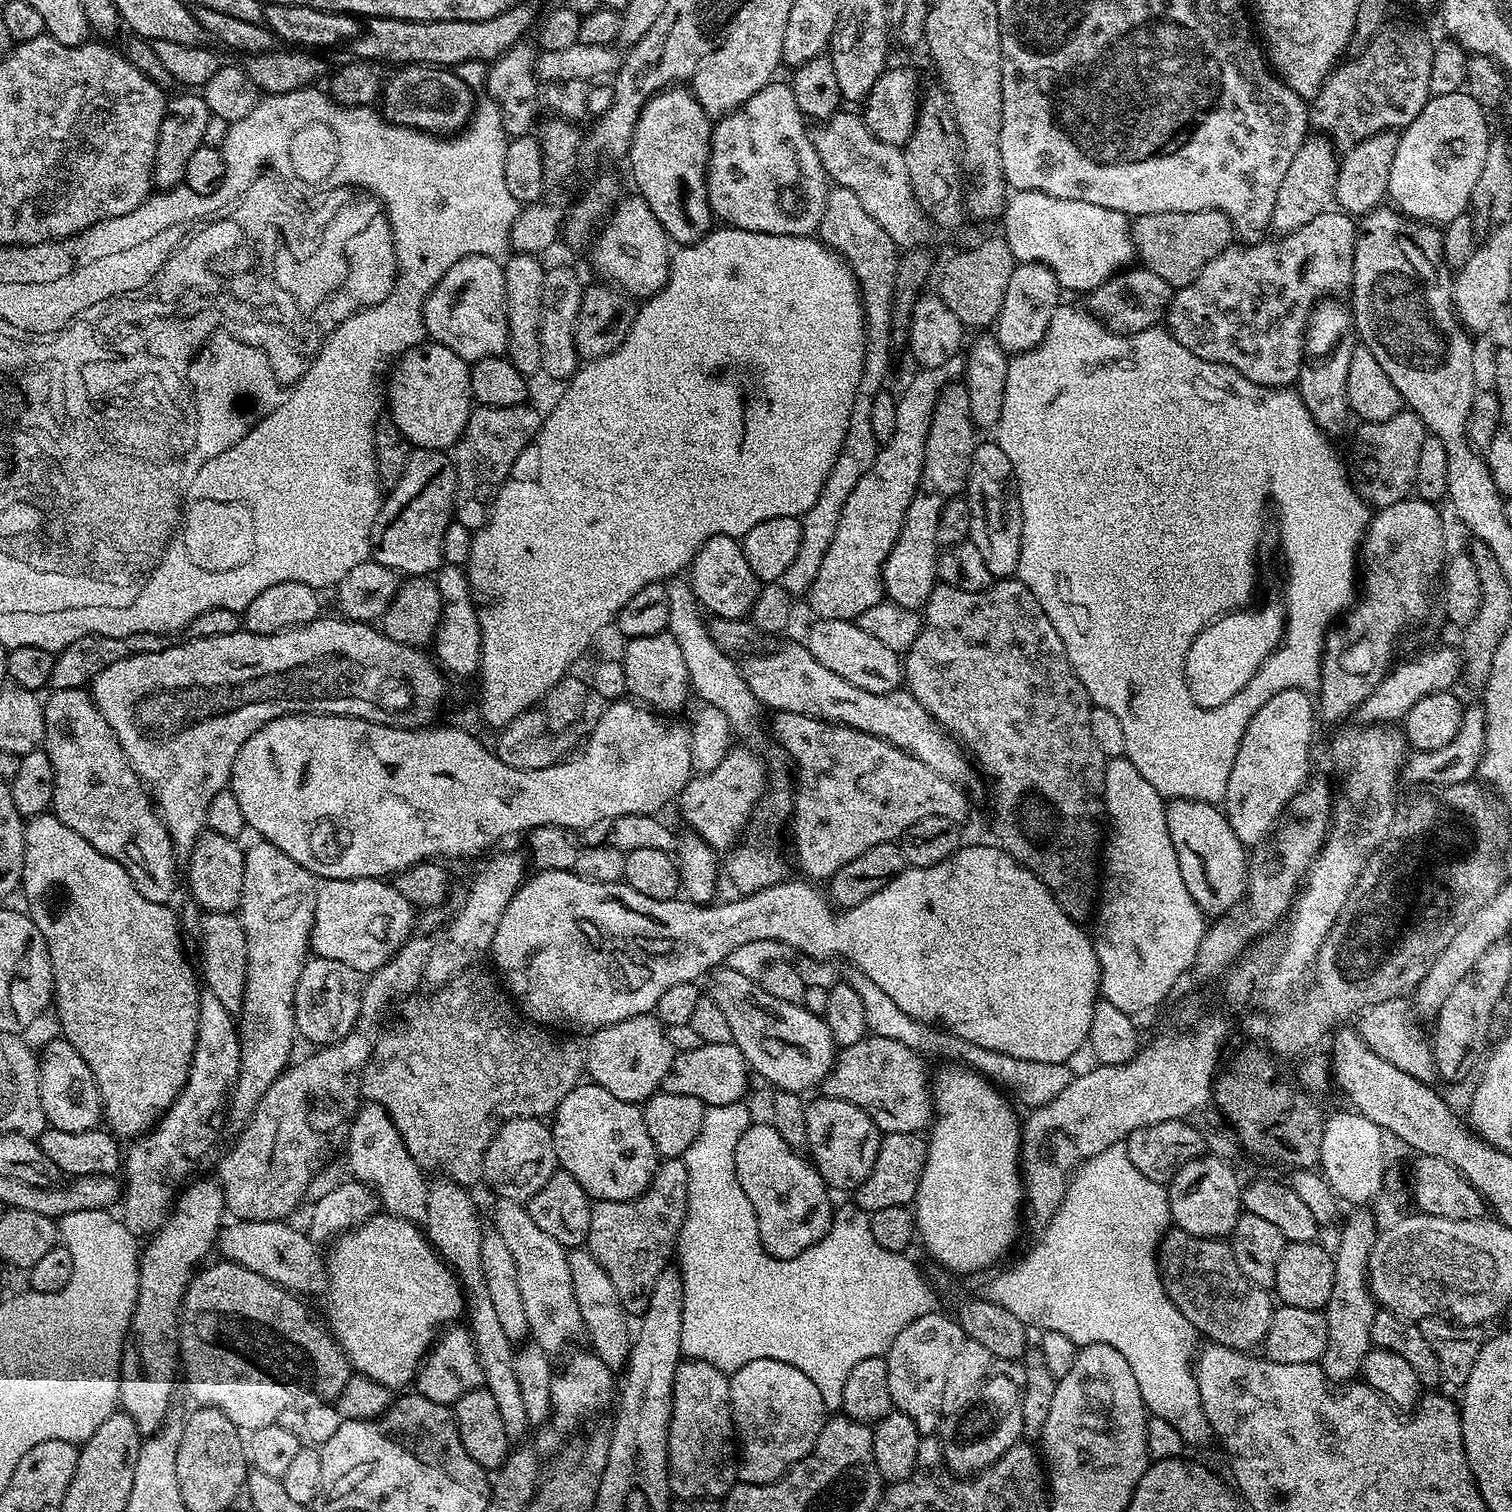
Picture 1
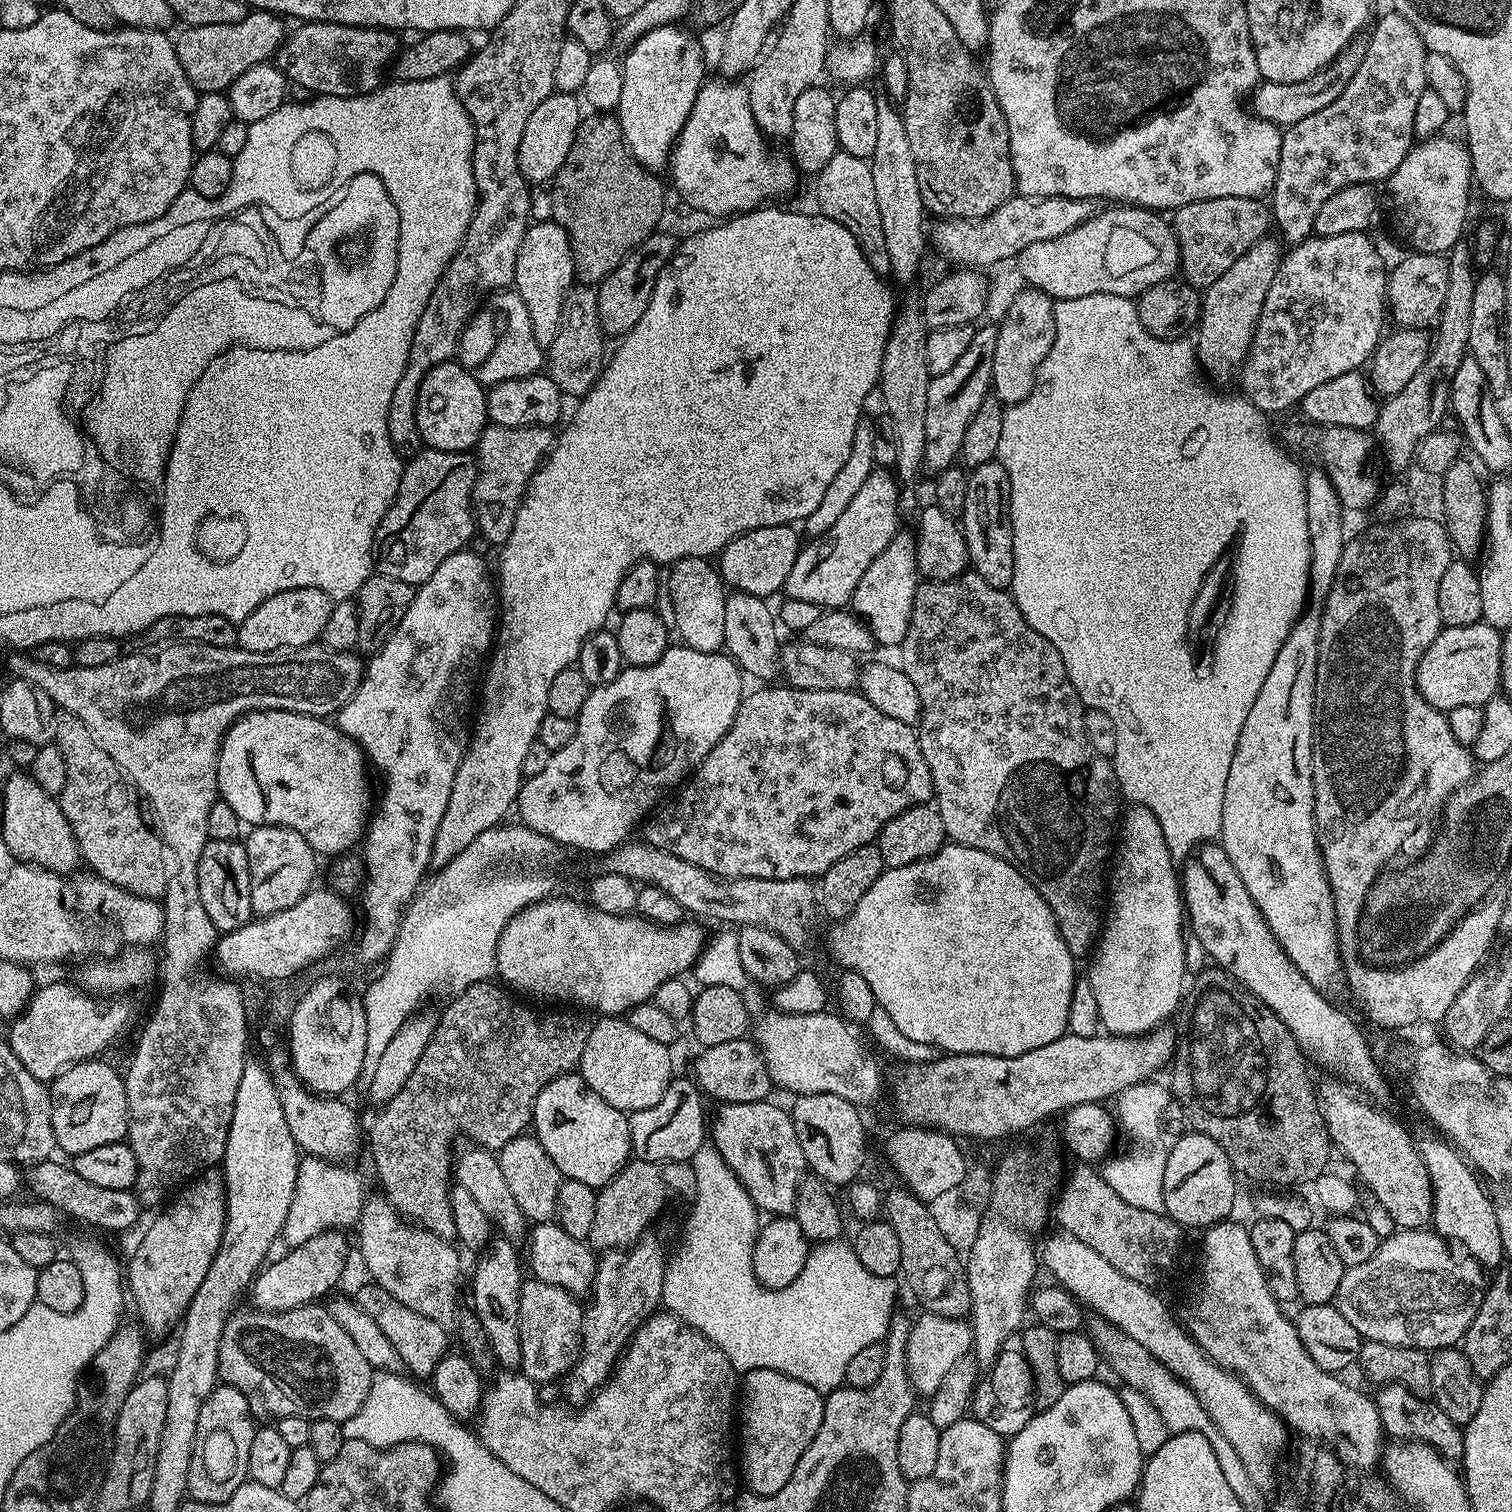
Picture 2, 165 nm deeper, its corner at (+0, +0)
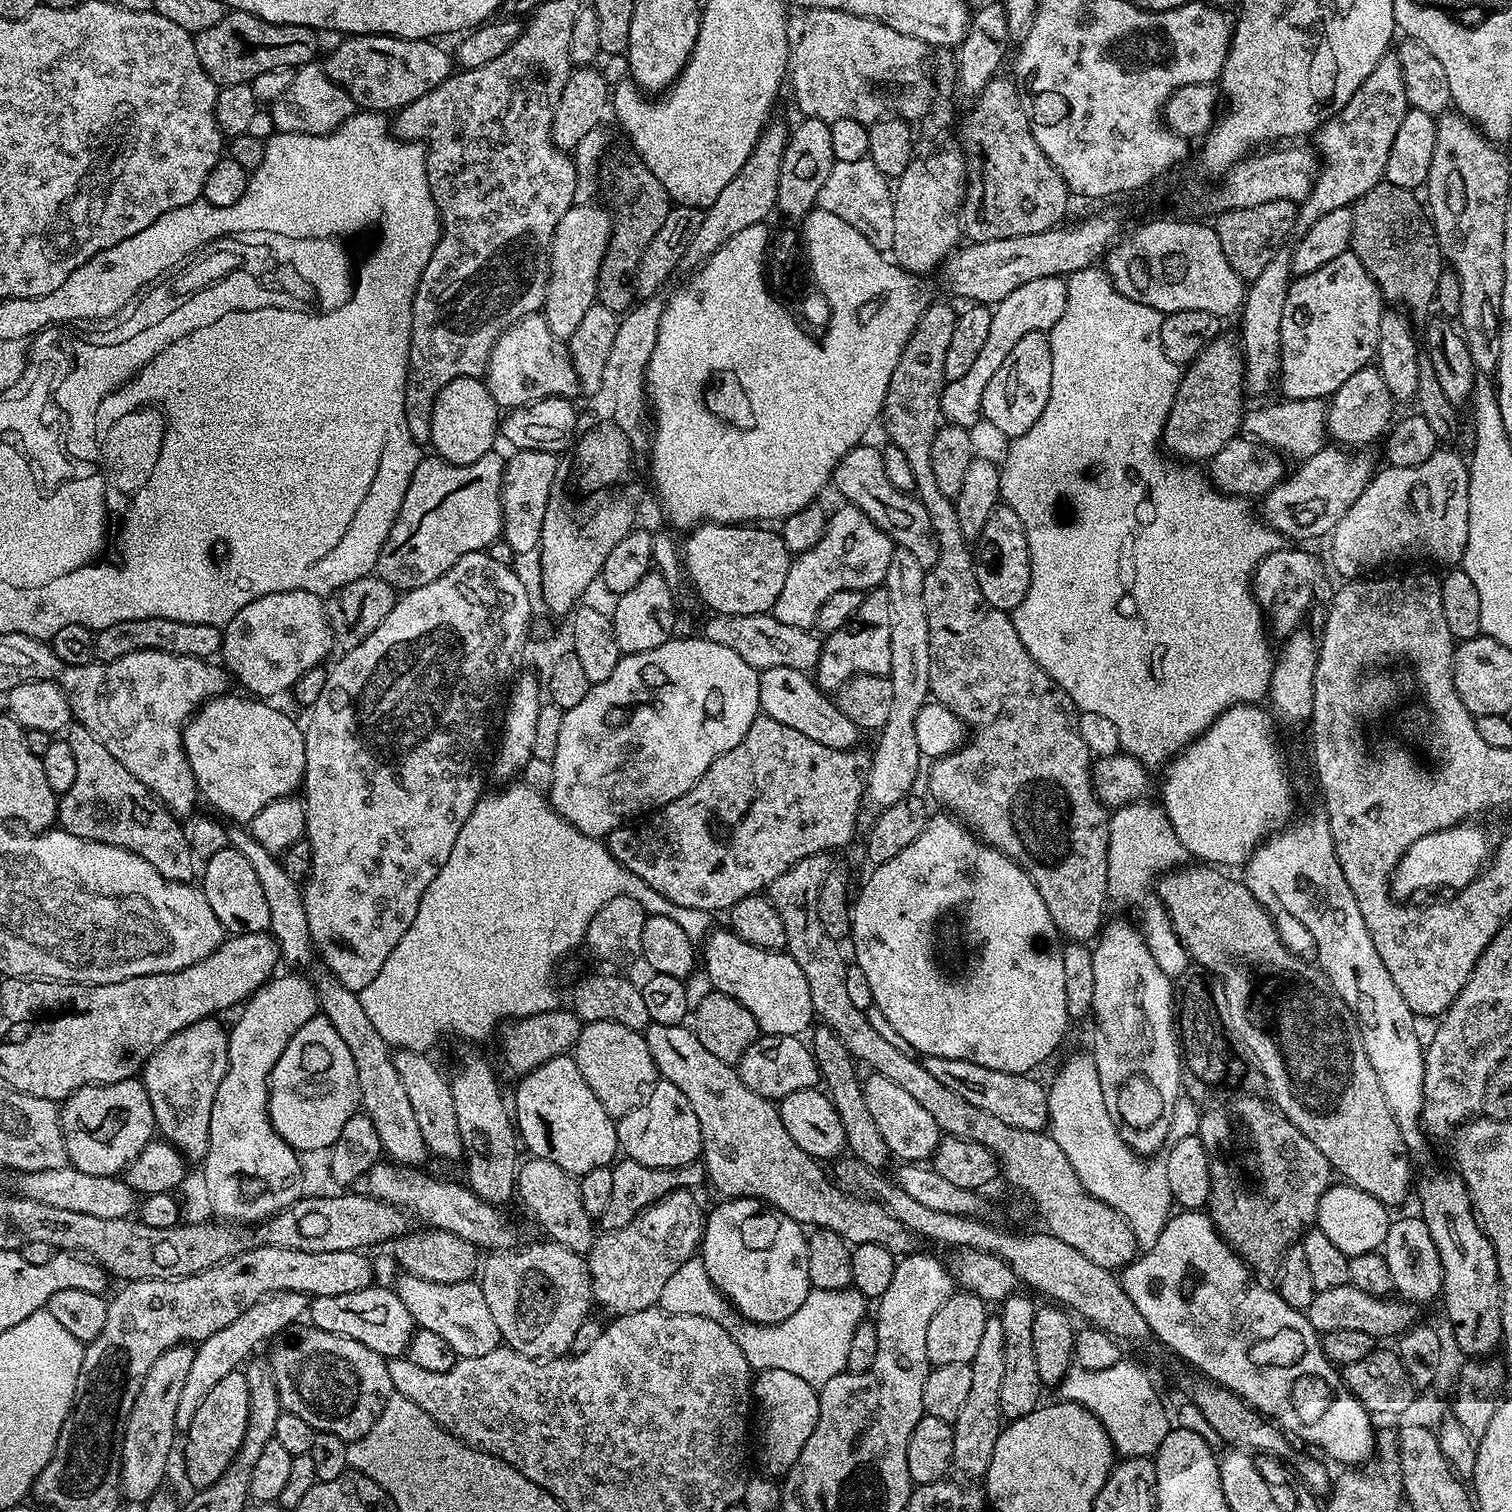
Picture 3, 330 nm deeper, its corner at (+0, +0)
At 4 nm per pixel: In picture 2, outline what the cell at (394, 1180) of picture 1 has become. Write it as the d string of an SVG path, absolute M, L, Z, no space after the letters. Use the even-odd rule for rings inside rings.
M380 1194L365 1199L359 1228L360 1256L377 1286L398 1298L402 1306L410 1306L410 1310L434 1322L448 1326L452 1319L457 1319L461 1249L453 1241L444 1240L402 1218L392 1203Z

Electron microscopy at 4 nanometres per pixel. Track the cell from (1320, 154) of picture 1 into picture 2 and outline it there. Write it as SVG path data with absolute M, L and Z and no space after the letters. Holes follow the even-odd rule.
M1275 235L1263 236L1246 254L1242 254L1242 258L1238 258L1238 262L1234 262L1234 266L1230 266L1230 270L1226 270L1226 274L1222 274L1222 278L1218 278L1218 282L1203 289L1200 323L1194 332L1194 347L1199 367L1203 369L1207 379L1213 385L1224 386L1220 384L1228 384L1235 376L1237 379L1241 375L1244 361L1248 359L1248 351L1256 333L1258 318L1262 314L1262 306L1270 294L1270 282L1274 282L1274 274L1278 274L1280 269L1282 259L1280 246L1282 247L1281 241Z

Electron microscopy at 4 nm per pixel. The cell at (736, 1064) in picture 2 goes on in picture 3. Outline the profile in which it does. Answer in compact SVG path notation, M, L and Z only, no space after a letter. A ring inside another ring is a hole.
M757 1035L738 1061L742 1082L746 1082L754 1094L773 1102L779 1102L798 1090L817 1087L822 1080L820 1068L812 1057L811 1047L802 1041L800 1036Z

